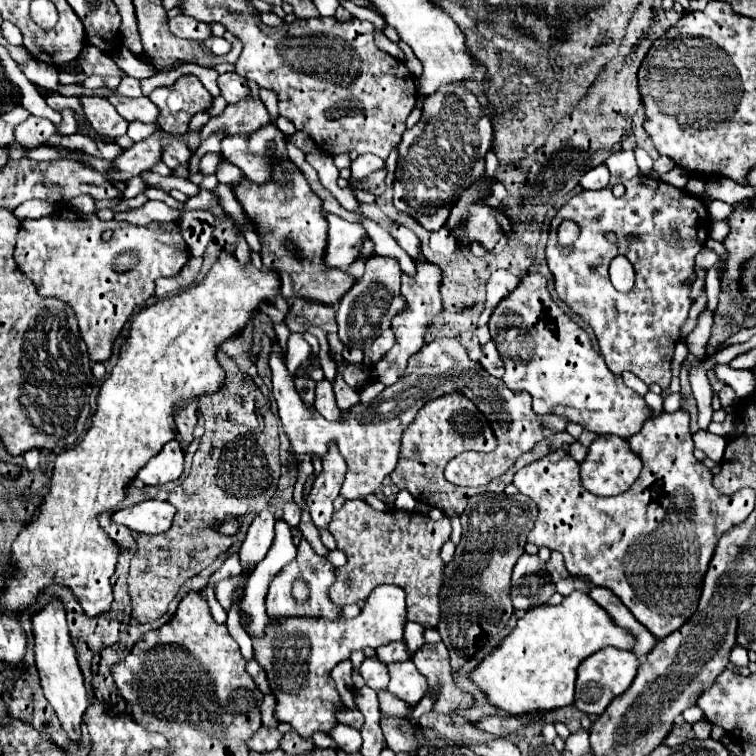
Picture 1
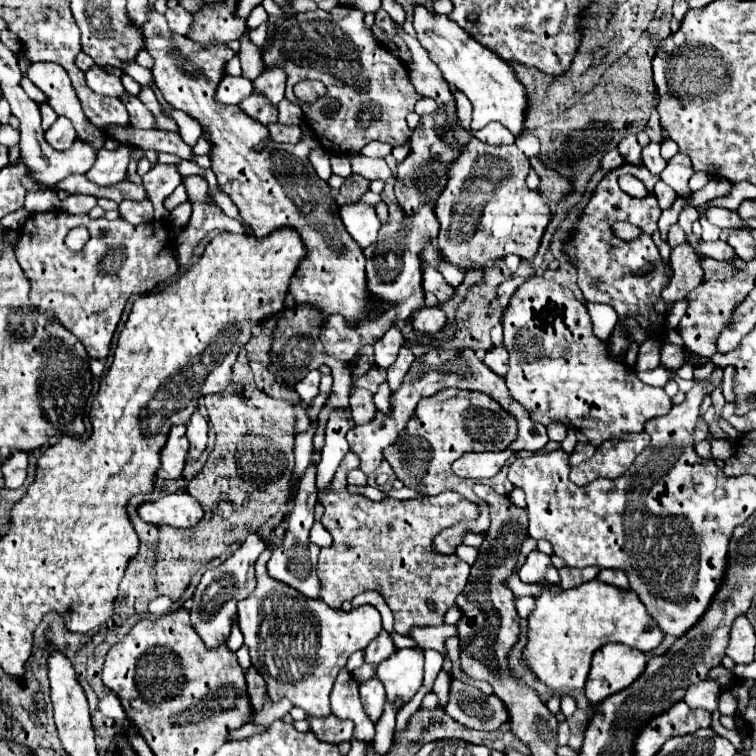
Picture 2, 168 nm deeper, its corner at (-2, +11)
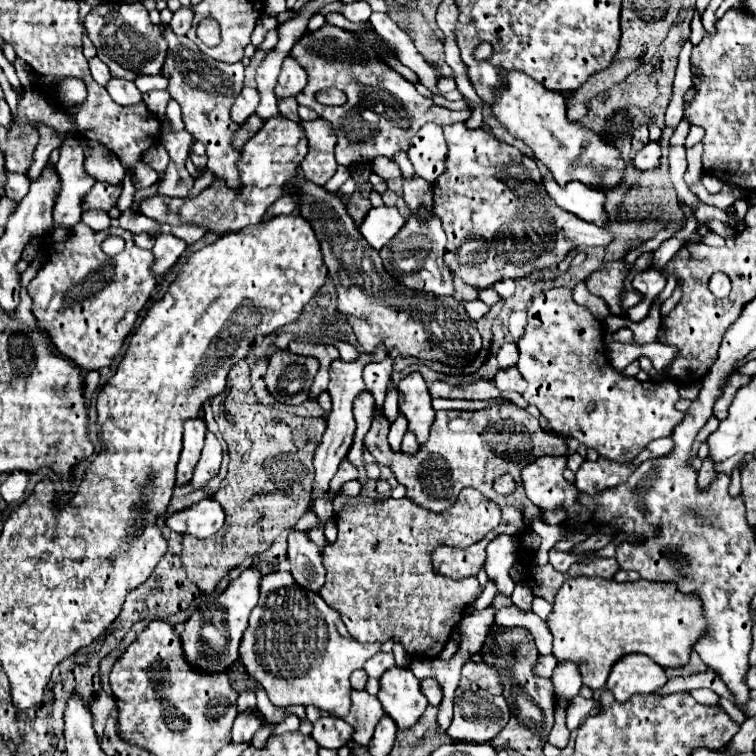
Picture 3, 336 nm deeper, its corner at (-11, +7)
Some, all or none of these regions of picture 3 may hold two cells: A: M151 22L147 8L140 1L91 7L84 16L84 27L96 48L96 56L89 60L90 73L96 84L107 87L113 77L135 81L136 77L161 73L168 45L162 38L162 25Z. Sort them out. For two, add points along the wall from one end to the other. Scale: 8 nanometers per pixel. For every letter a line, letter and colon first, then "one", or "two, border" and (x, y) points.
A: two, border (96, 54), (109, 68), (113, 76)

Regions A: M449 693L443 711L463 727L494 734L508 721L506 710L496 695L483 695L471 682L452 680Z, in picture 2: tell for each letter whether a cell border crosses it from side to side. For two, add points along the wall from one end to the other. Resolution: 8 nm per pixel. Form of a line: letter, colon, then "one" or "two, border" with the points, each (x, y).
A: one

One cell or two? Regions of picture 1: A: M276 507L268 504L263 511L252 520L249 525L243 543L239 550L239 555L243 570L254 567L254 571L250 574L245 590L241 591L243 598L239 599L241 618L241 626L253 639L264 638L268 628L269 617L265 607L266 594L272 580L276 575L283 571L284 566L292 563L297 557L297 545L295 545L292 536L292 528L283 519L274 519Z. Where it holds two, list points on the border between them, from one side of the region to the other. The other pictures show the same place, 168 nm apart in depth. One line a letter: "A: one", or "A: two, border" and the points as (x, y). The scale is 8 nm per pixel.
A: two, border (275, 520), (272, 542), (263, 557), (253, 566)

